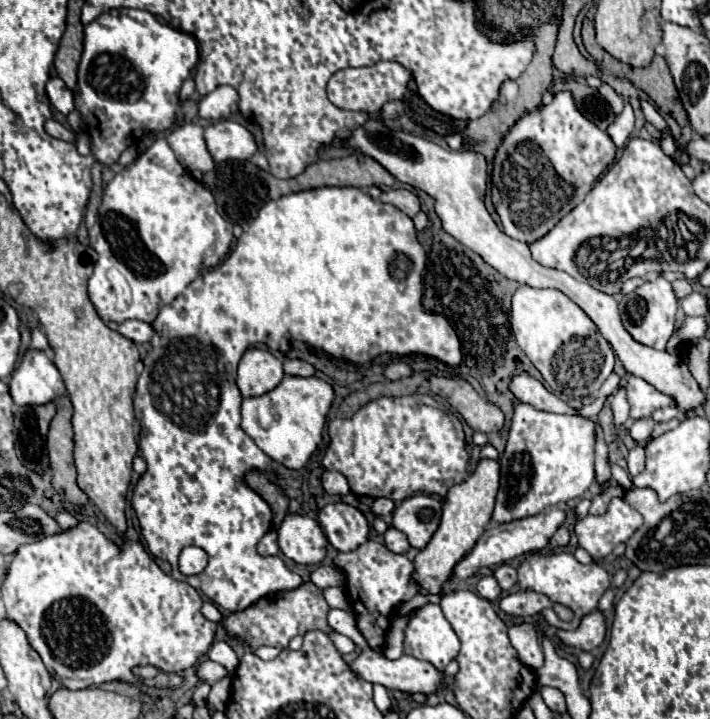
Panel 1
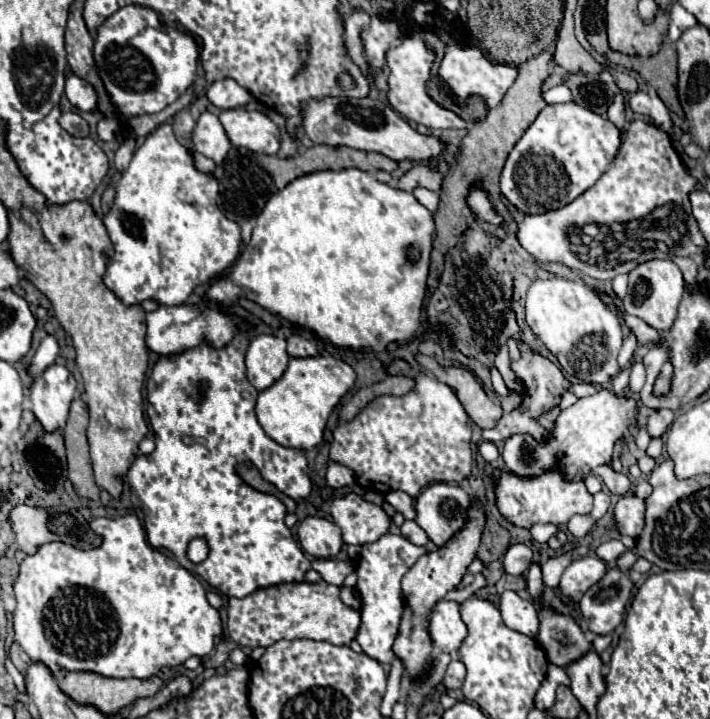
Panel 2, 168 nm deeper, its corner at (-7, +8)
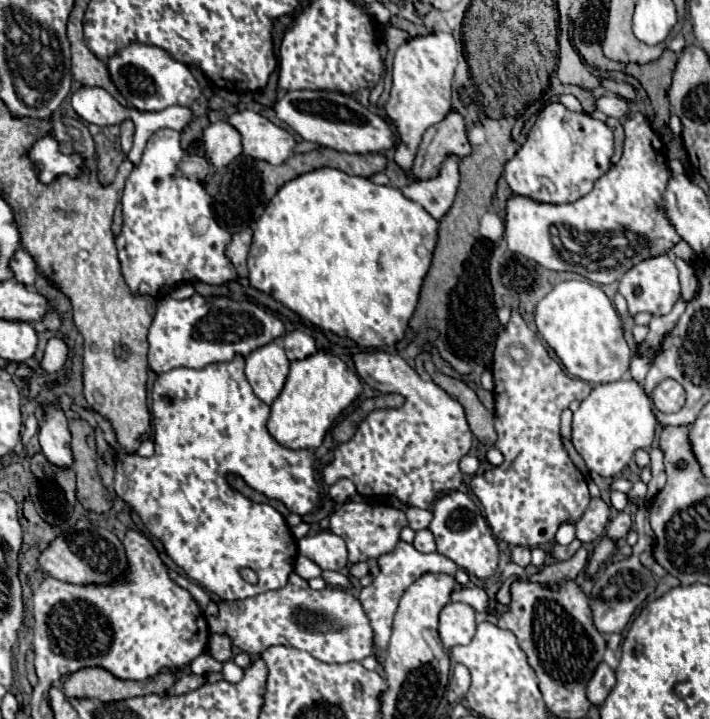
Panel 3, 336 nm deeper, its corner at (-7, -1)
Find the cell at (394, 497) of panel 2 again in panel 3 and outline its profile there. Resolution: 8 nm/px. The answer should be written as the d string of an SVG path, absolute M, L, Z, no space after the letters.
M409 507L409 509L405 511L405 517L407 517L407 523L409 523L409 527L411 527L413 531L427 529L427 525L429 525L431 519L433 519L431 511L419 509L419 507Z

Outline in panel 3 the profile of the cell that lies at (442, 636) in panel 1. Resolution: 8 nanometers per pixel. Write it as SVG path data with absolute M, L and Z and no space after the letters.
M447 603L439 615L439 637L445 649L467 645L475 635L475 611L467 603Z

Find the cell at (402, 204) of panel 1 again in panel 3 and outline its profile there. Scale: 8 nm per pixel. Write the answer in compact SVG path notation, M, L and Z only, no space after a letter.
M449 113L441 123L429 127L419 145L417 157L409 171L413 181L429 181L441 173L443 161L449 155L469 155L471 145L467 141L463 117L457 113Z

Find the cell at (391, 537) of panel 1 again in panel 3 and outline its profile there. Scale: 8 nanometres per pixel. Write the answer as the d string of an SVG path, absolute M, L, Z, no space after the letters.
M421 529L415 533L415 539L413 539L413 547L421 553L433 553L435 551L435 541L433 541L433 535L429 529Z

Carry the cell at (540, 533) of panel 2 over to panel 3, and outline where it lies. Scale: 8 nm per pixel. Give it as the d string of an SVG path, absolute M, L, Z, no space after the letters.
M569 523L561 525L559 531L557 531L557 535L555 535L555 543L559 543L559 545L569 545L573 539L575 539L575 527L569 525Z

